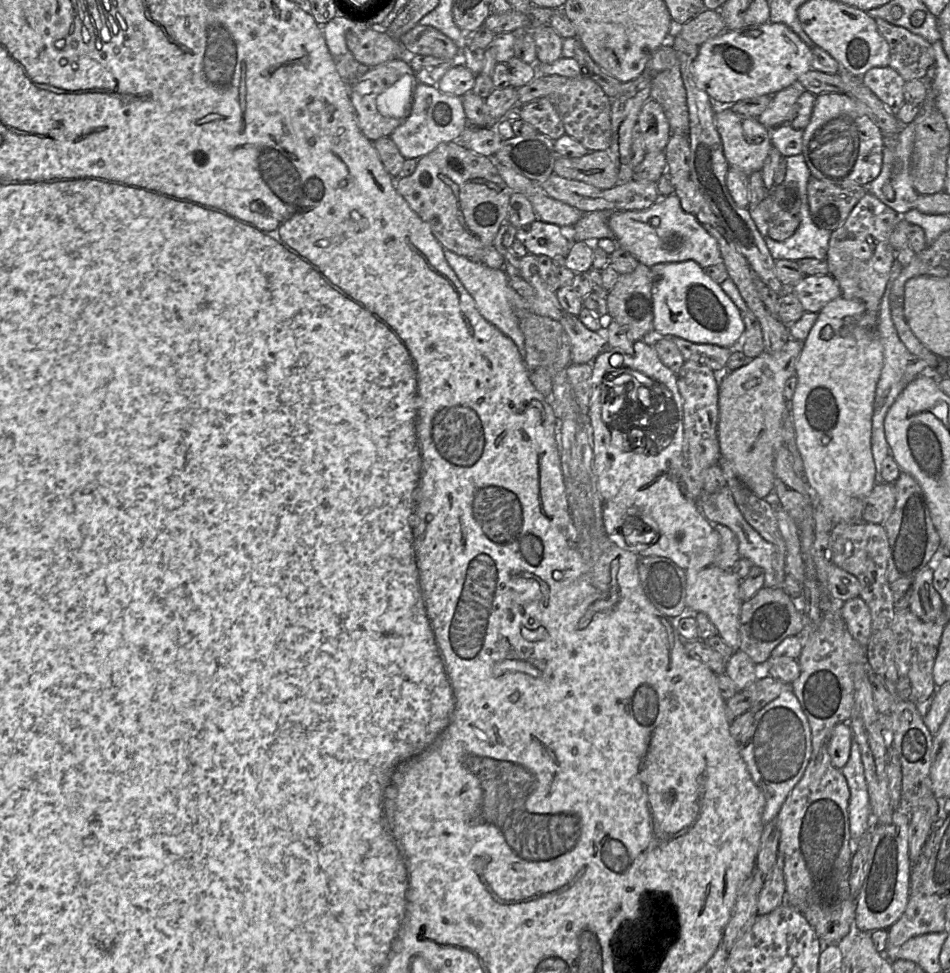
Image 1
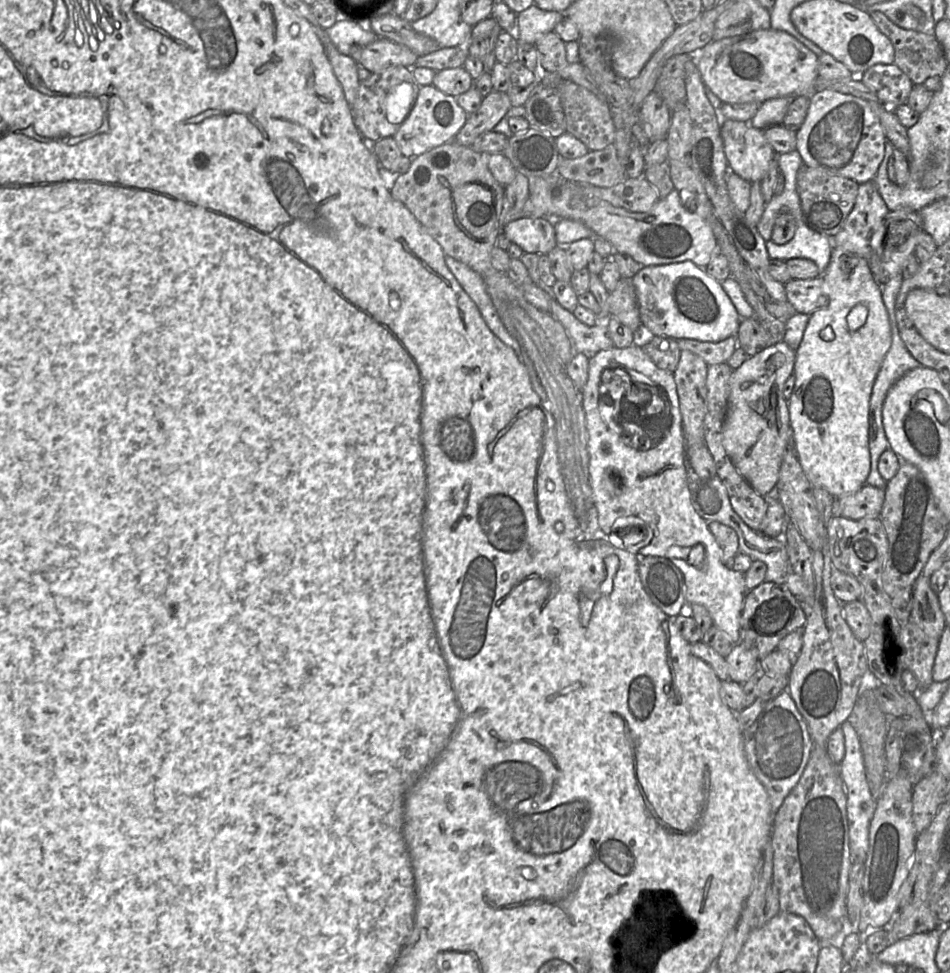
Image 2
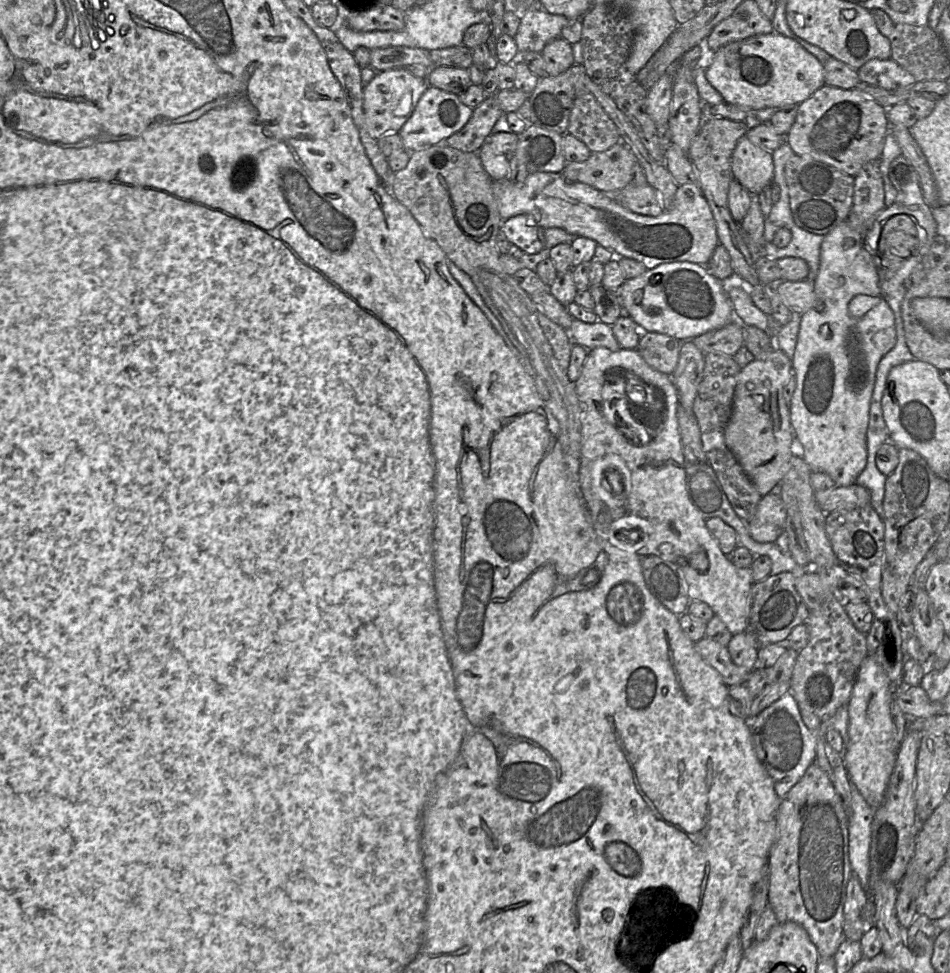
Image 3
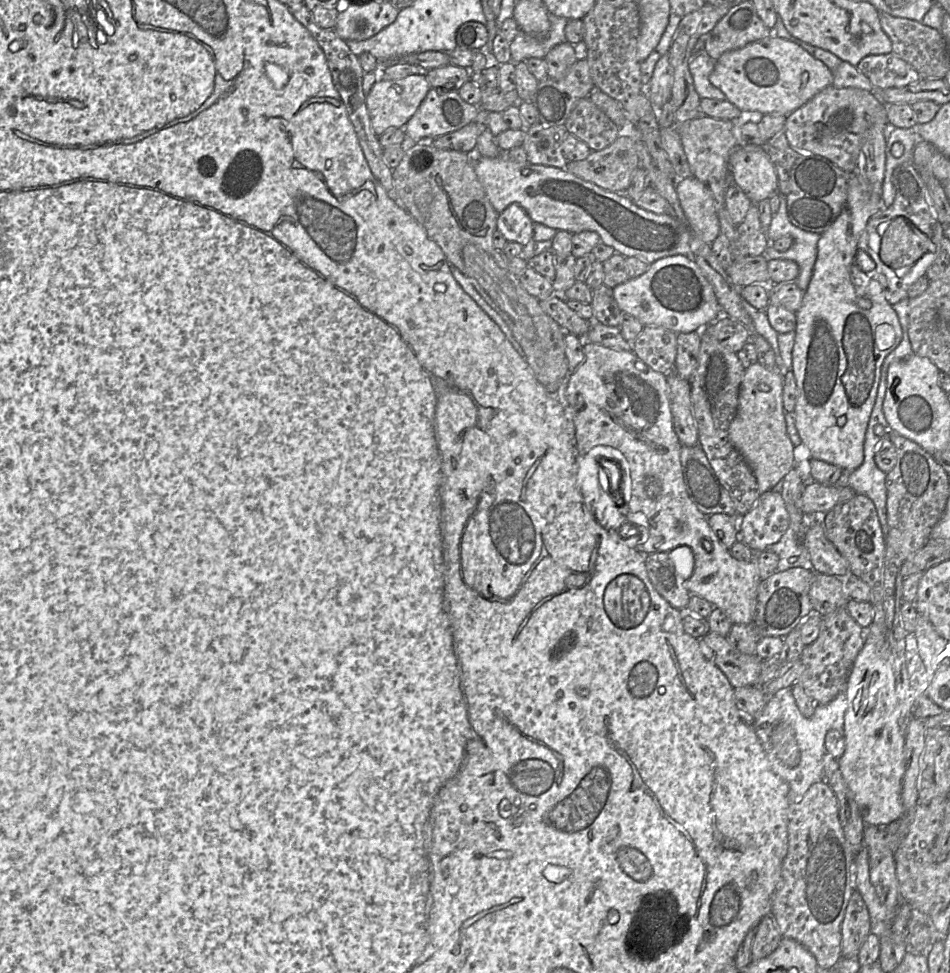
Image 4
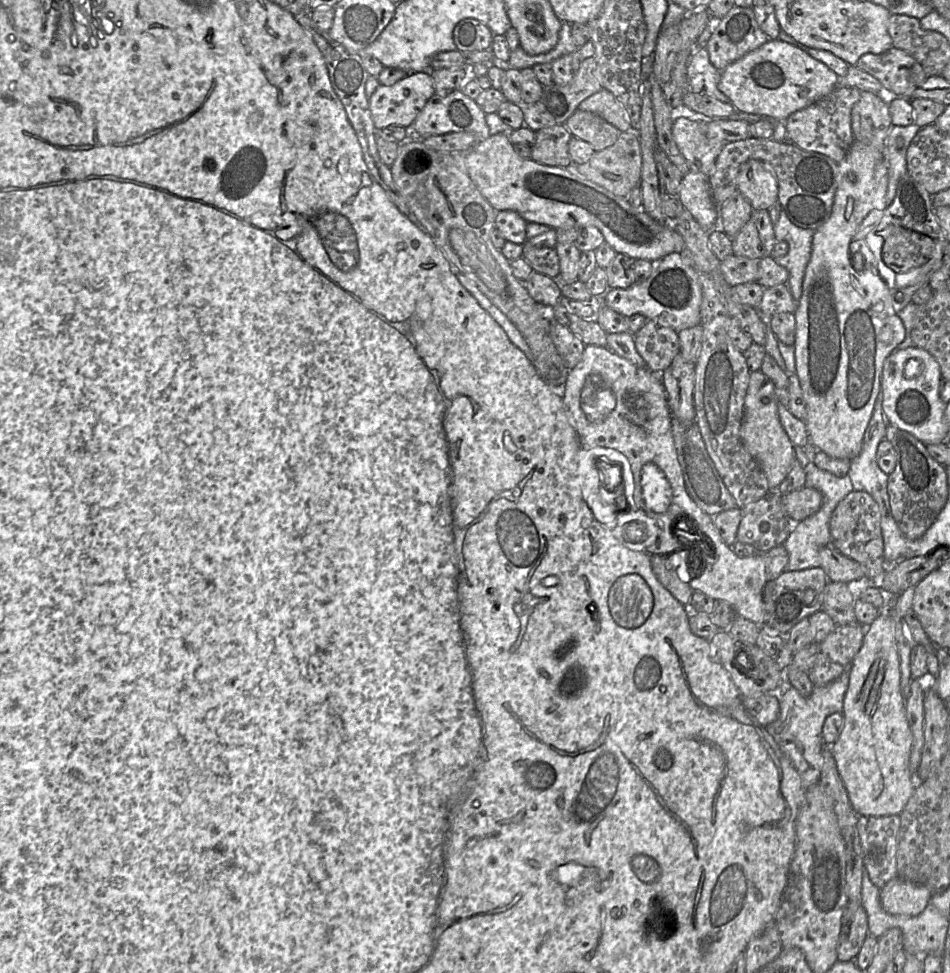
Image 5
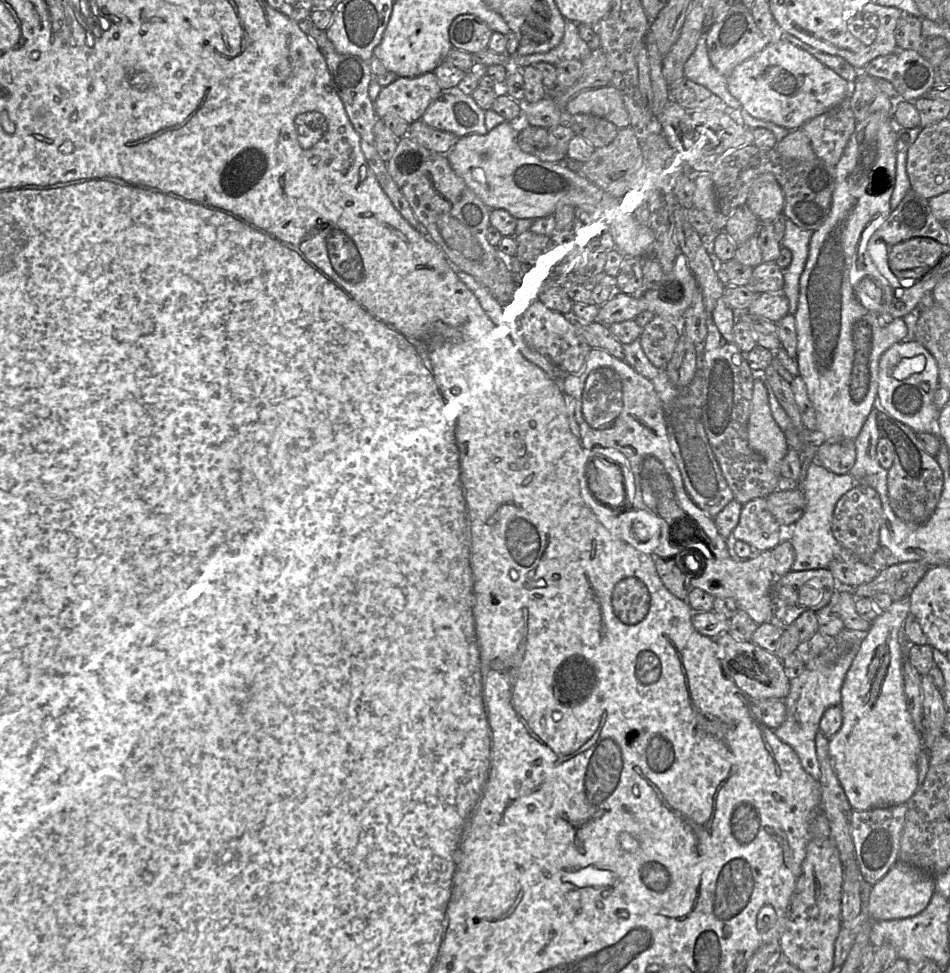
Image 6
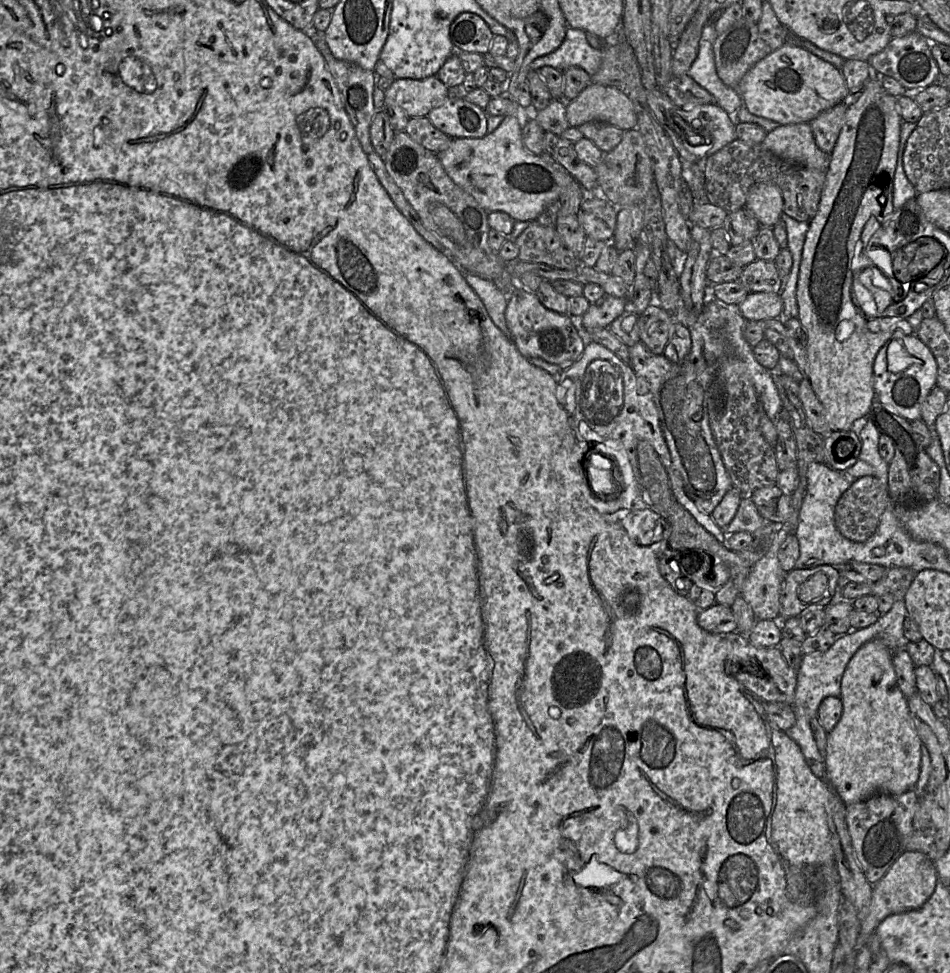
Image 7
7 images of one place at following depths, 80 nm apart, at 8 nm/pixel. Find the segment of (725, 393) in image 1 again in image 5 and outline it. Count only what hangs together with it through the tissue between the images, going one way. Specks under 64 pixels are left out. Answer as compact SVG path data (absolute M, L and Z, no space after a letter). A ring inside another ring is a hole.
M761 370L750 372L740 436L747 451L763 470L770 490L777 489L785 480L793 462L796 460L794 445L779 420L778 404L772 381Z

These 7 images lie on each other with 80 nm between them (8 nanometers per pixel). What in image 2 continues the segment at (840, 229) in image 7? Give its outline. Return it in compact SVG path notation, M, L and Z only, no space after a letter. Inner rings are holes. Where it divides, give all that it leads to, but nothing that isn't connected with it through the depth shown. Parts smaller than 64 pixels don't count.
M833 248L829 264L820 276L823 278L823 294L827 297L828 304L825 307L818 308L816 311L810 314L810 318L805 328L801 343L795 350L796 357L793 370L793 374L795 375L795 385L791 397L787 402L790 427L794 437L794 445L796 450L795 454L802 466L805 475L813 487L823 488L828 491L829 494L834 498L839 498L853 494L860 490L861 487L866 485L866 480L871 468L871 458L869 452L870 399L876 376L880 370L883 359L891 346L892 334L889 315L882 298L882 287L875 281L868 261L865 258L845 252L841 249ZM859 303L863 303L867 306L868 315L865 323L859 329L851 331L847 324L847 315L850 310Z

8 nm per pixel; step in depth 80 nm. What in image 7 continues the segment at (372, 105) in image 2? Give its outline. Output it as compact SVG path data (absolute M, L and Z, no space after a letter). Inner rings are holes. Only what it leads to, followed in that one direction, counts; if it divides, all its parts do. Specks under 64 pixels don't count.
M436 75L421 80L395 79L390 87L384 91L385 105L399 106L409 118L426 117L433 108L441 105L448 98L448 88Z

